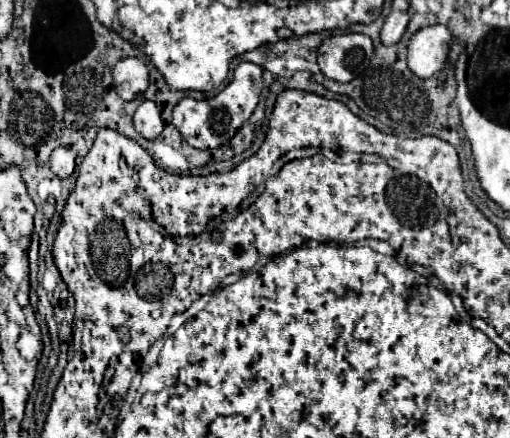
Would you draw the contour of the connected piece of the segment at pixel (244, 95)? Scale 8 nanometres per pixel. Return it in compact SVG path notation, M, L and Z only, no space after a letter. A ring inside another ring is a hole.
M241 62L233 72L233 80L215 98L211 100L183 98L173 110L173 126L195 148L217 148L225 144L253 114L263 88L261 74L263 74L261 66L253 62Z

